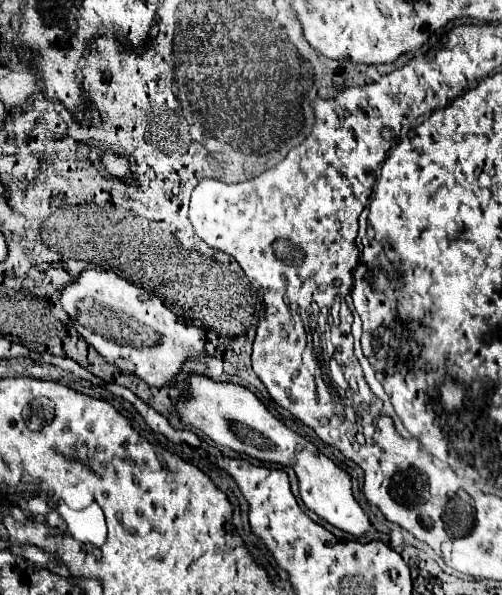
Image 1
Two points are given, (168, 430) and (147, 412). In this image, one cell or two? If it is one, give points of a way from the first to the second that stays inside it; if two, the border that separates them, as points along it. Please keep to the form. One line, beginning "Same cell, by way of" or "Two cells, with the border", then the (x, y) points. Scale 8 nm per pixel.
Same cell, by way of (160, 419)

